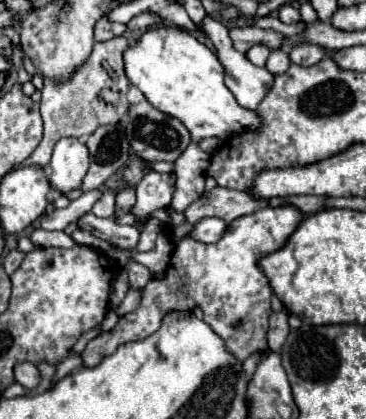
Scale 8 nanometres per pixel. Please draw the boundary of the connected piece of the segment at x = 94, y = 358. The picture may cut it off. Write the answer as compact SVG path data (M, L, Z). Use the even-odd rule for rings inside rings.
M283 205L283 207L263 207L255 213L243 215L239 219L235 219L229 225L229 231L217 241L217 243L197 243L193 237L183 237L175 243L175 251L169 263L169 269L165 273L165 279L151 279L143 291L143 299L139 309L135 309L133 313L127 313L113 331L109 333L101 333L99 337L95 337L93 341L87 343L85 351L83 351L83 365L85 367L93 367L97 365L105 355L111 355L121 343L127 341L137 341L137 339L145 339L151 333L155 333L161 325L161 319L165 313L173 311L173 309L181 309L181 311L191 311L195 305L199 305L203 309L205 315L205 323L209 323L213 327L213 331L217 335L221 335L225 339L227 349L237 355L239 359L247 359L251 353L255 351L265 351L267 347L267 329L269 329L269 315L271 315L271 285L267 275L263 273L263 269L259 267L261 257L279 251L281 247L285 247L287 239L293 235L293 231L299 227L299 223L305 219L307 215L297 209L295 205ZM175 271L179 275L181 285L175 285Z

